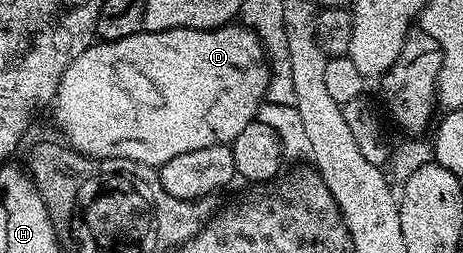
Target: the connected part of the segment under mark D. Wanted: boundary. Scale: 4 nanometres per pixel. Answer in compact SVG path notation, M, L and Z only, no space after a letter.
M242 24L140 32L116 42L99 40L65 68L53 99L55 122L63 129L66 145L80 154L124 158L158 168L181 152L234 142L241 128L256 121L270 78L263 43Z

